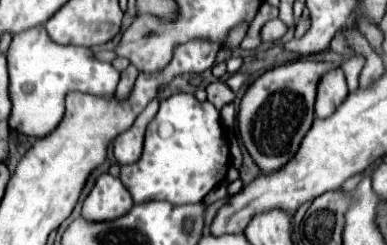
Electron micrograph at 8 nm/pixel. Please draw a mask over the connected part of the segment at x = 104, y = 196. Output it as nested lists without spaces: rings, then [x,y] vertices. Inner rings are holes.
[[[104,173],[98,177],[94,189],[82,205],[82,217],[86,221],[112,221],[122,217],[134,205],[130,193],[124,189],[118,177]]]

